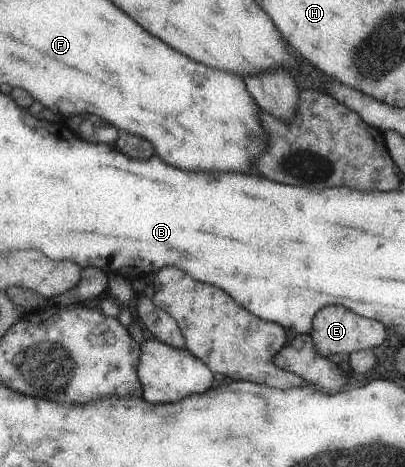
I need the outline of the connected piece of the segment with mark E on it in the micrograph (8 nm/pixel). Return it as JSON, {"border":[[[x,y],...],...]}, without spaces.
{"border":[[[325,306],[314,314],[309,335],[313,339],[315,350],[323,357],[338,352],[349,354],[353,351],[379,347],[379,344],[385,340],[383,325],[379,321],[359,316],[342,306]]]}

